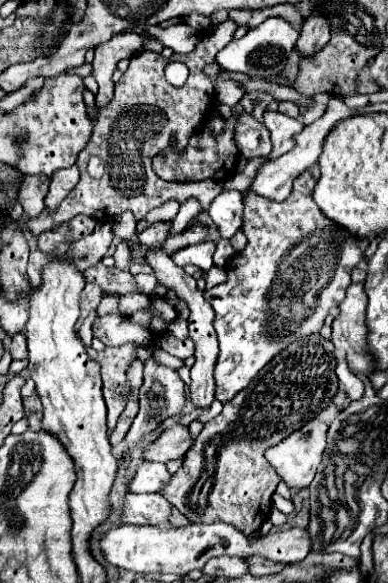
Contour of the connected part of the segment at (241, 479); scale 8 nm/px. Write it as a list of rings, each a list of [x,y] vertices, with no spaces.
[[[316,335],[296,341],[284,353],[278,353],[254,379],[252,385],[236,393],[234,399],[224,403],[224,409],[218,417],[204,423],[204,429],[196,437],[194,445],[188,449],[182,467],[172,475],[168,487],[164,487],[164,497],[192,523],[212,523],[228,521],[232,525],[244,525],[246,533],[256,533],[260,525],[268,519],[272,509],[272,495],[280,483],[280,475],[266,461],[264,451],[274,447],[290,433],[300,429],[304,423],[314,419],[320,413],[320,407],[326,409],[332,403],[332,397],[338,391],[338,377],[332,365],[332,343],[318,339]]]

